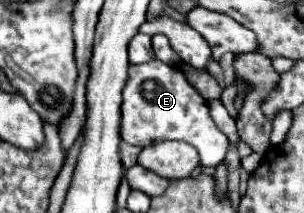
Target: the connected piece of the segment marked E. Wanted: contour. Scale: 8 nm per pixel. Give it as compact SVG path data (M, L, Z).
M159 60L129 66L129 78L123 88L121 138L127 144L149 146L163 140L185 140L199 156L201 166L217 166L225 158L229 141L213 122L205 98L187 82L185 74Z

